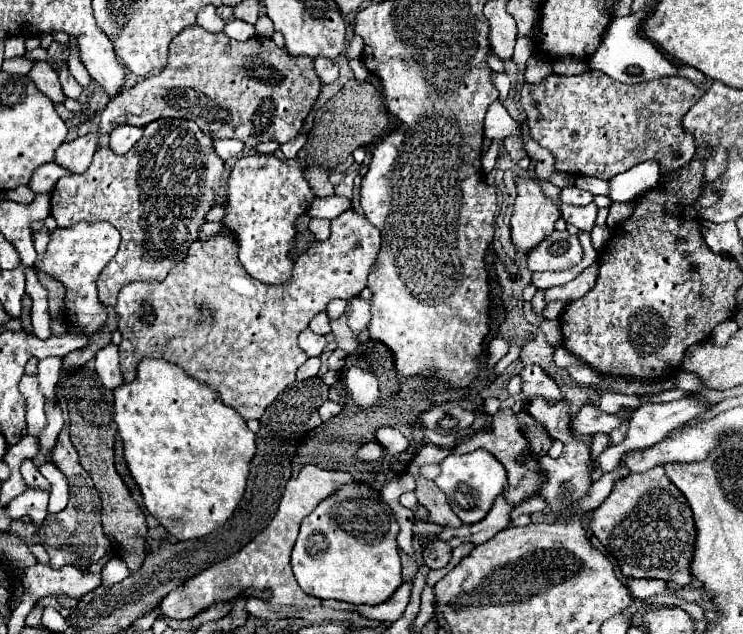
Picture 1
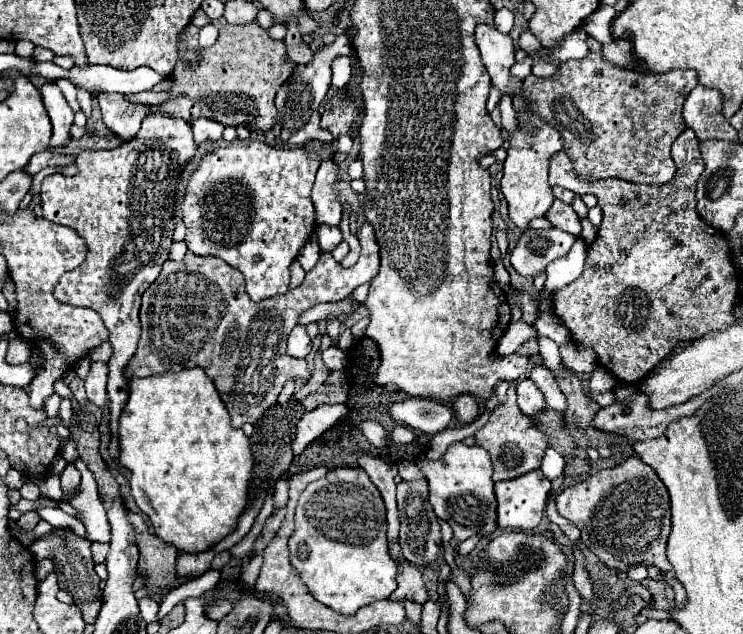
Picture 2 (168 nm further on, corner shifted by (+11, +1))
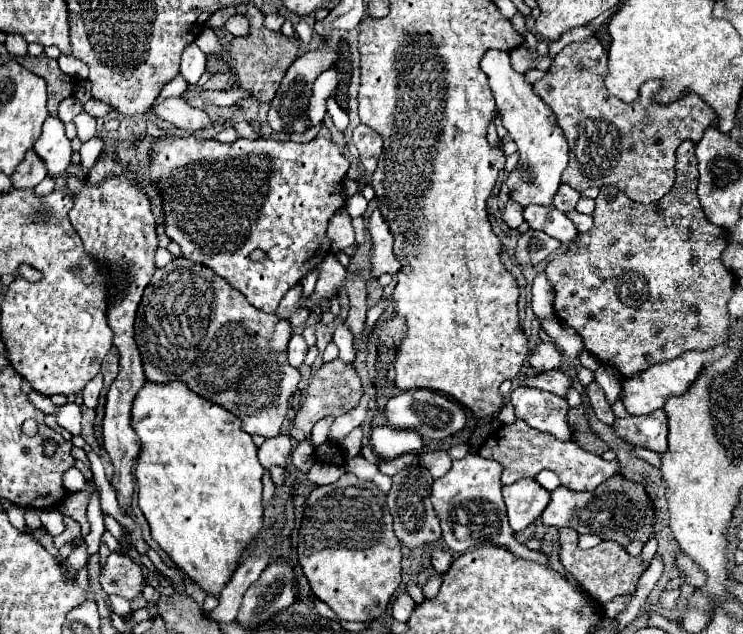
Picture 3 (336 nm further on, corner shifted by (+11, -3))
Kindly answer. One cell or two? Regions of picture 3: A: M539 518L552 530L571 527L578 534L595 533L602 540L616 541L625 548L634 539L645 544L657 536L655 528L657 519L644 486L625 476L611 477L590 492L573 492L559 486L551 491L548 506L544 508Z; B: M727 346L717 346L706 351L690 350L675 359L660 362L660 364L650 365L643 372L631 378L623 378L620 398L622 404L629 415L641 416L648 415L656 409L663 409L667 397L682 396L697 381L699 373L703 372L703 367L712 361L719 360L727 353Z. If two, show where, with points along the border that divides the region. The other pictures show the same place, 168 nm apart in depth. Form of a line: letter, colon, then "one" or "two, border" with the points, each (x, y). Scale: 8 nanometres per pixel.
A: one
B: one

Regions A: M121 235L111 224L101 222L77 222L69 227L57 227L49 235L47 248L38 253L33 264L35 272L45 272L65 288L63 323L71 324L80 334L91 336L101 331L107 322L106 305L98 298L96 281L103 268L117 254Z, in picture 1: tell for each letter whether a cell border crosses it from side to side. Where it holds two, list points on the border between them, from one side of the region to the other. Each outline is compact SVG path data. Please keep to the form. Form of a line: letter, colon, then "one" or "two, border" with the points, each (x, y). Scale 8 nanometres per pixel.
A: one

